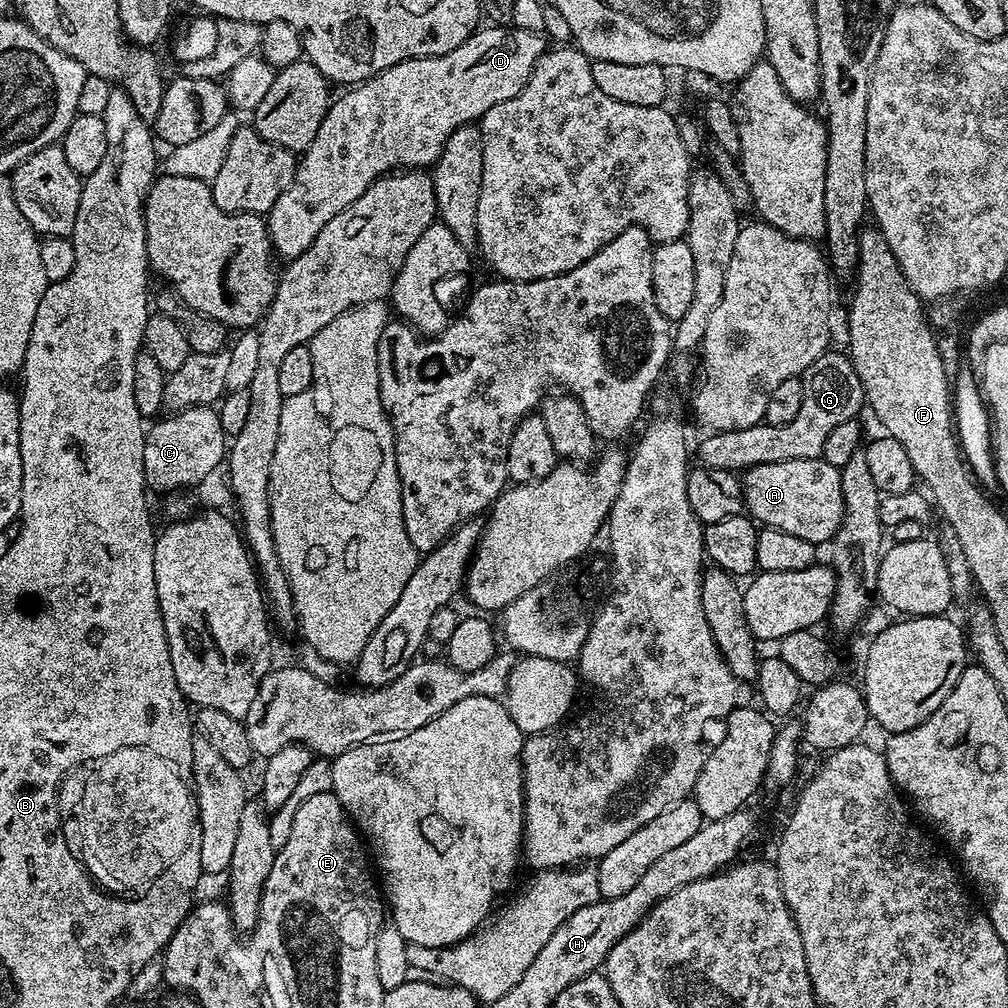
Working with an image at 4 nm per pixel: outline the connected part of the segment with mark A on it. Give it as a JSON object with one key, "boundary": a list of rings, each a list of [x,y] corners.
{"boundary":[[[822,458],[759,464],[743,473],[742,483],[744,507],[753,521],[765,528],[786,530],[811,544],[827,545],[844,517],[840,469]]]}

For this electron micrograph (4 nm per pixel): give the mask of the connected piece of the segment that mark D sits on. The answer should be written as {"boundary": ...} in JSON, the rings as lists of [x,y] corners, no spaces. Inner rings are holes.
{"boundary":[[[484,26],[473,32],[462,46],[441,56],[424,56],[421,60],[403,60],[364,83],[349,87],[333,99],[328,113],[314,134],[314,142],[299,157],[290,186],[266,214],[268,236],[277,257],[290,261],[301,256],[318,238],[322,226],[350,202],[354,202],[376,180],[397,170],[424,170],[435,165],[446,146],[446,138],[463,124],[476,124],[498,102],[517,96],[526,86],[534,66],[544,57],[546,40],[539,32],[514,27]]]}

